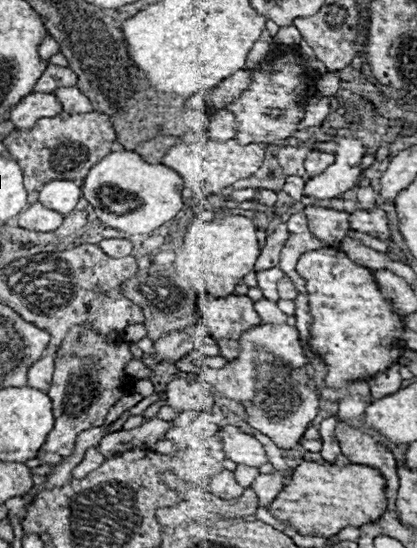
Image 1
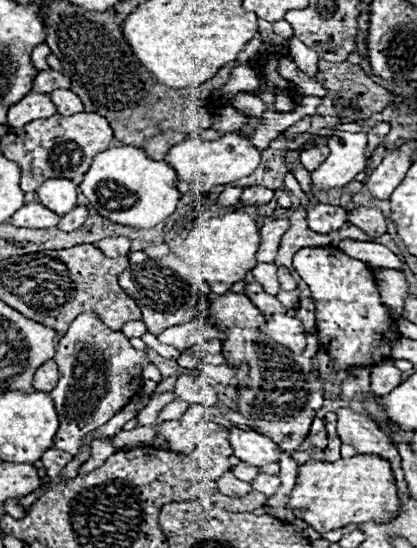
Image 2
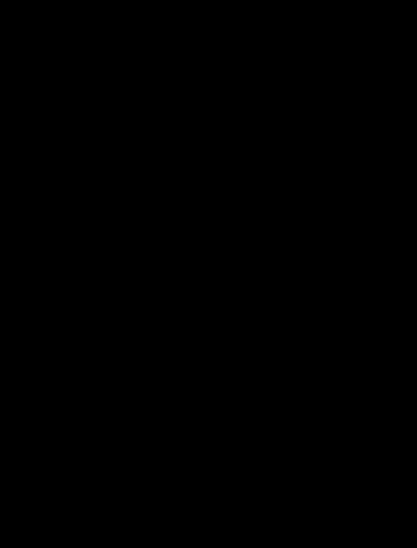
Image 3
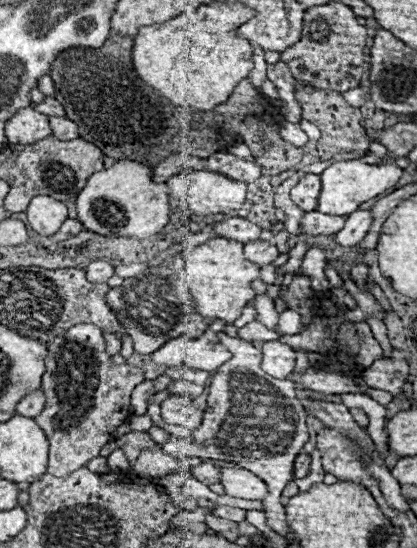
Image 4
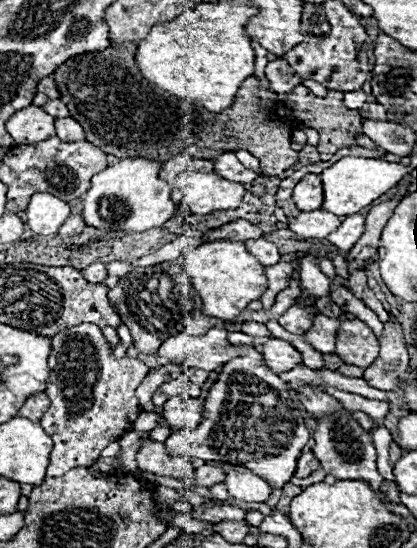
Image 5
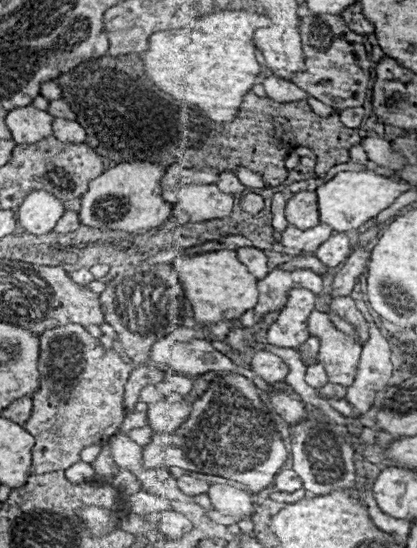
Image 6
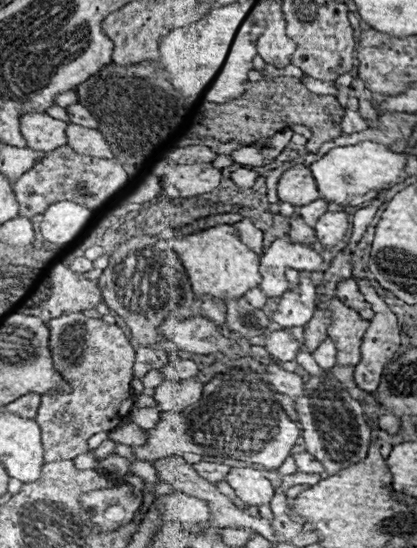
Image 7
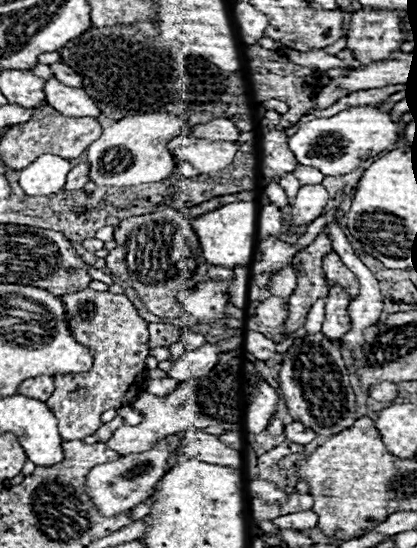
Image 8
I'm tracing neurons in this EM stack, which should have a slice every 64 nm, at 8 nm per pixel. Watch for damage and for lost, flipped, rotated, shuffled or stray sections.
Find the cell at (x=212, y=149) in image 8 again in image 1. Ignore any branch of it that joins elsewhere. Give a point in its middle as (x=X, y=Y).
(x=216, y=166)

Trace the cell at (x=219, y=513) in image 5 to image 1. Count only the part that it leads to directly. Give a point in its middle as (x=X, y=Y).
(x=267, y=486)

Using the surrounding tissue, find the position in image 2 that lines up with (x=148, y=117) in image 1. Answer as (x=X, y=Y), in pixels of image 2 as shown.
(x=142, y=115)

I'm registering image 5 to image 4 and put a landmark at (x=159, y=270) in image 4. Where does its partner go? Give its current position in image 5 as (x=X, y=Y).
(x=159, y=270)

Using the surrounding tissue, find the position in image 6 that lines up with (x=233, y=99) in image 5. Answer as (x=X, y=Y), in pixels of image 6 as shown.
(x=232, y=110)

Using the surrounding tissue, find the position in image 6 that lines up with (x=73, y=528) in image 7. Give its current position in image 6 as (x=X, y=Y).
(x=59, y=539)

